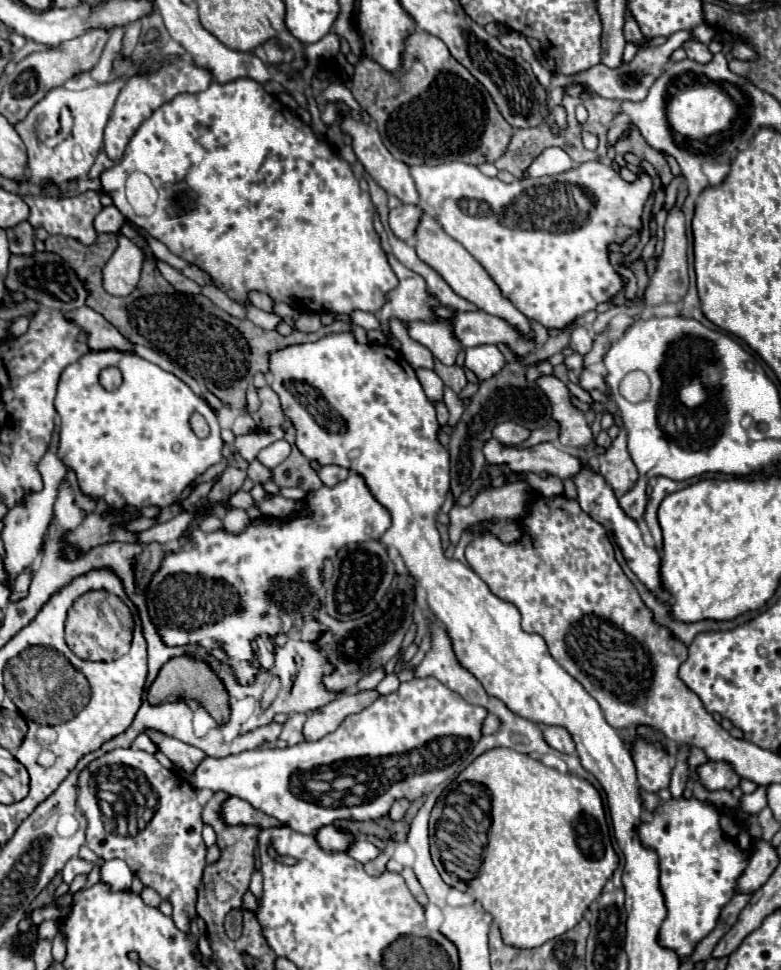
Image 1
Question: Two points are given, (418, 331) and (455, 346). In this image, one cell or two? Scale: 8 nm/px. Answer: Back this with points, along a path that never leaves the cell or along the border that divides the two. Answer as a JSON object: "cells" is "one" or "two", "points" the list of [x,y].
{"cells":"one","points":[[423,330]]}

